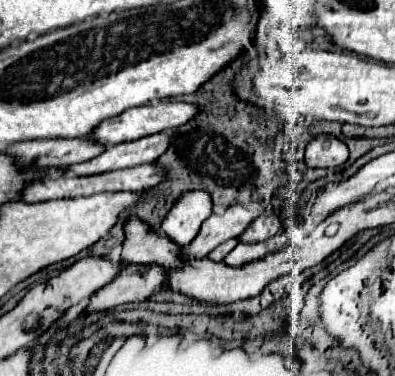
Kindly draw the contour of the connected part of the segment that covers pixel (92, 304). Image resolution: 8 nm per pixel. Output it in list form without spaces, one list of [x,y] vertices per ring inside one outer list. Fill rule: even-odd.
[[[128,265],[122,269],[108,285],[100,287],[88,301],[86,313],[108,311],[124,303],[146,301],[154,295],[156,287],[162,287],[166,281],[166,271],[162,267],[134,267]]]

